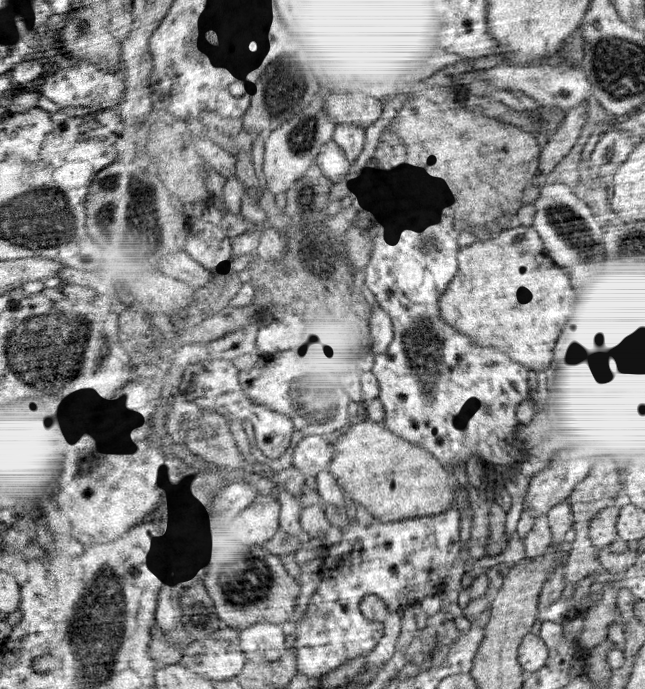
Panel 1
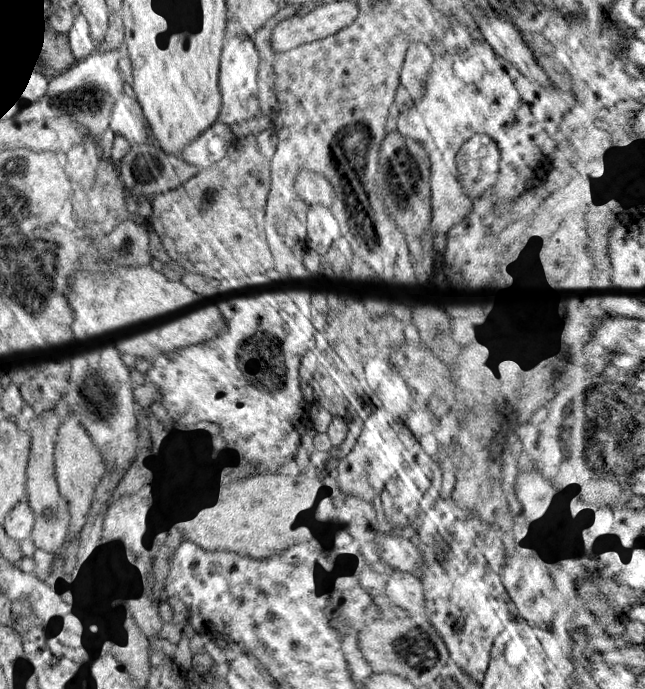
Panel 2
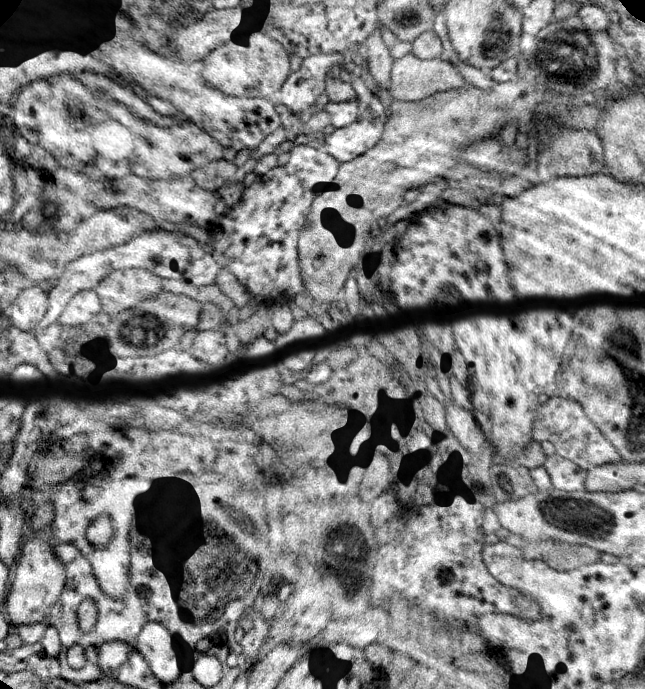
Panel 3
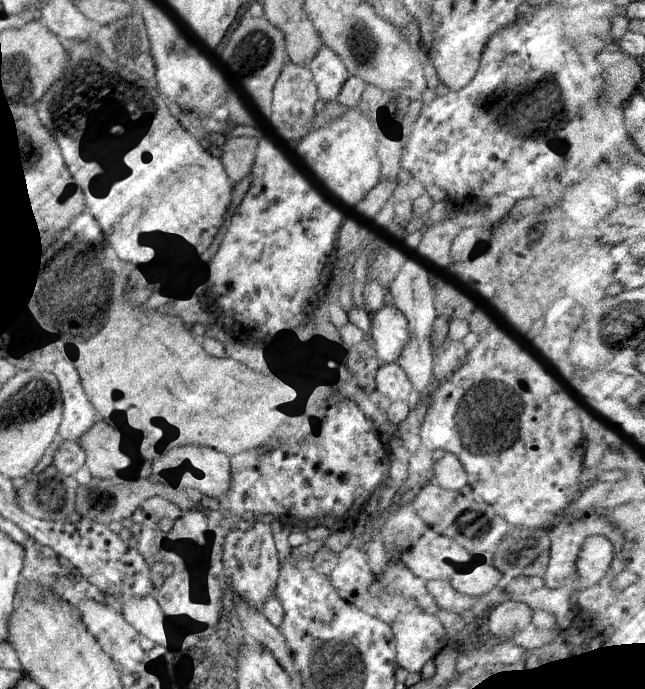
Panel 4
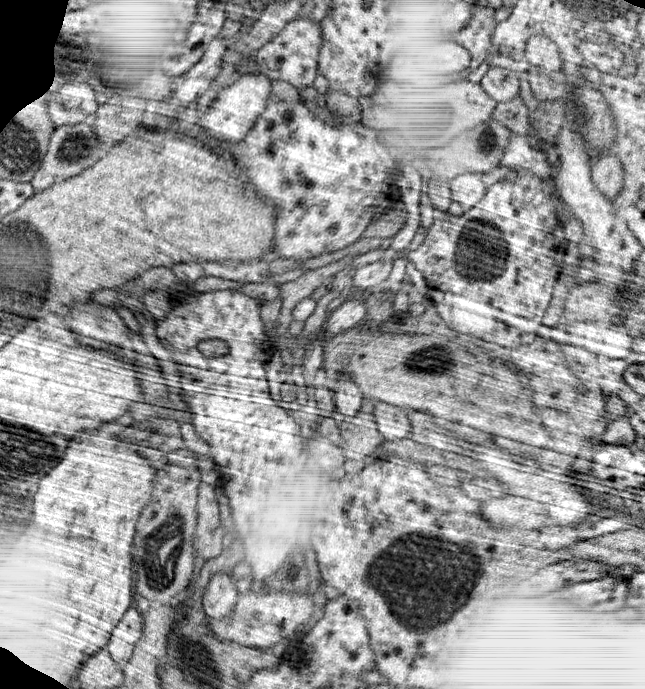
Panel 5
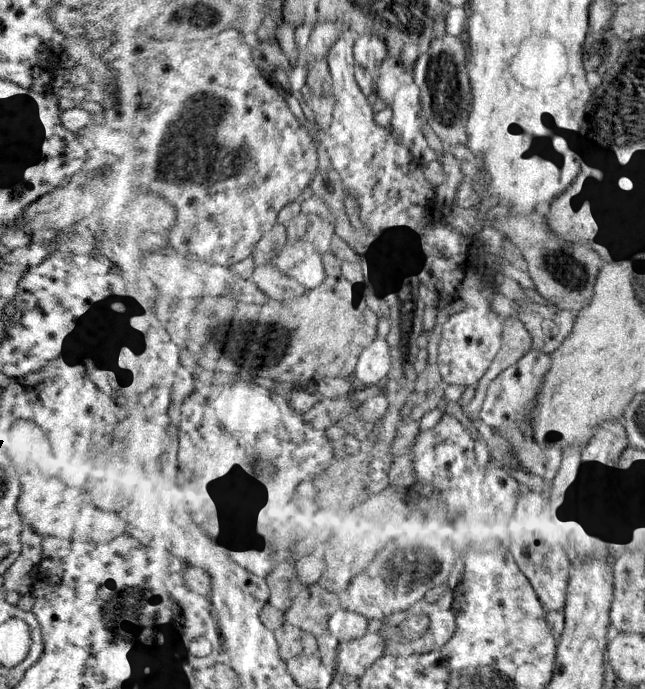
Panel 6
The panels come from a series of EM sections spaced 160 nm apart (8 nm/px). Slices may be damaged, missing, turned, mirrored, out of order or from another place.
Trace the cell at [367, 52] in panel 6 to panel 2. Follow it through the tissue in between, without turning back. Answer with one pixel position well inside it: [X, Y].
[320, 226]

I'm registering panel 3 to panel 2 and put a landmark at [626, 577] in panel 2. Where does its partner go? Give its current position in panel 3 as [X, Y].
[73, 491]

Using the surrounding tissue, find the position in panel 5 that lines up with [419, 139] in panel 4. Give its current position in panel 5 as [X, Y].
[328, 525]

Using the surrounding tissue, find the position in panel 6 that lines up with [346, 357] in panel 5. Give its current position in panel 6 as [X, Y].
[344, 325]

